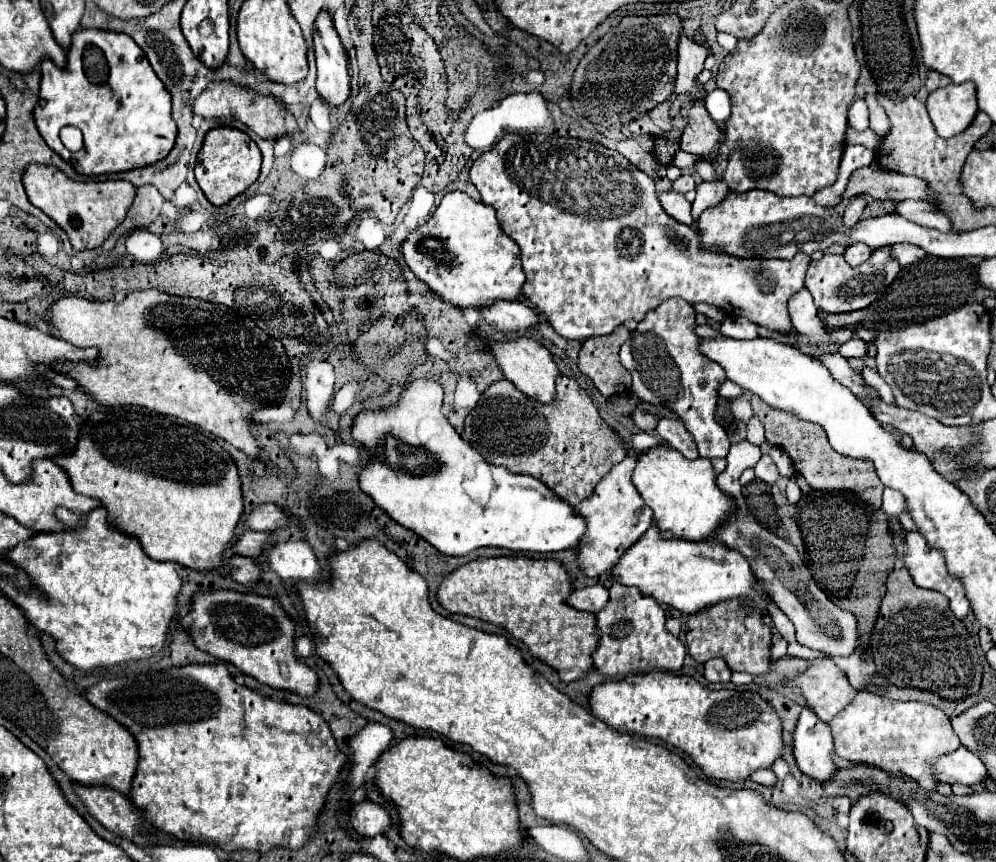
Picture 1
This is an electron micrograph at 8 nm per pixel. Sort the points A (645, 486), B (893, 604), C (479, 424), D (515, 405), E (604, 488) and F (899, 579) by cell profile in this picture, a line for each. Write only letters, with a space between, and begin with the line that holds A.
A
B F
C D
E

